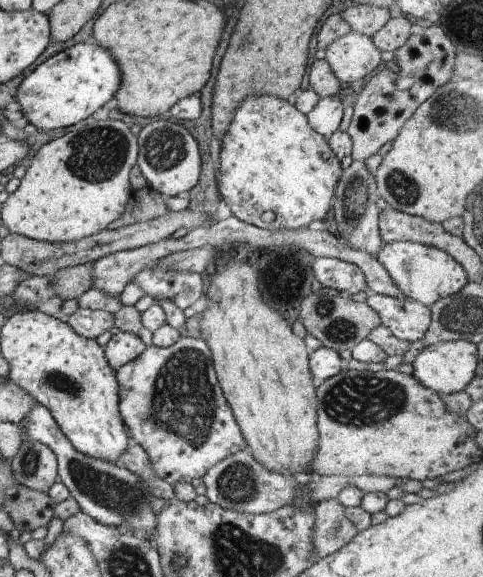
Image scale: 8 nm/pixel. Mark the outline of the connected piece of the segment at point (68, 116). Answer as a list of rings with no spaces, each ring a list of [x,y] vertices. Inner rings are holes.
[[[91,36],[87,41],[56,53],[42,65],[36,67],[19,86],[16,101],[22,106],[22,112],[28,118],[29,123],[38,129],[52,131],[52,129],[70,127],[91,118],[98,109],[105,107],[106,103],[115,97],[121,82],[121,72],[113,55],[108,49],[102,48]]]

